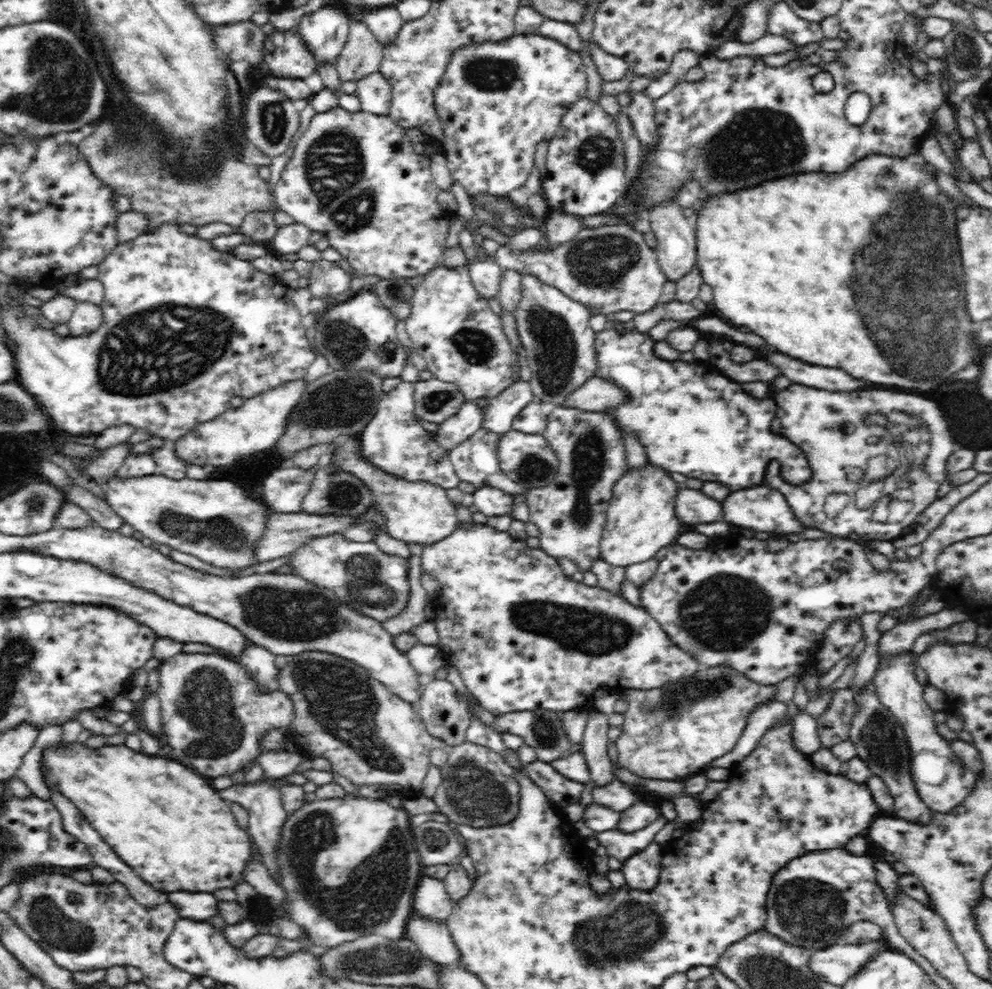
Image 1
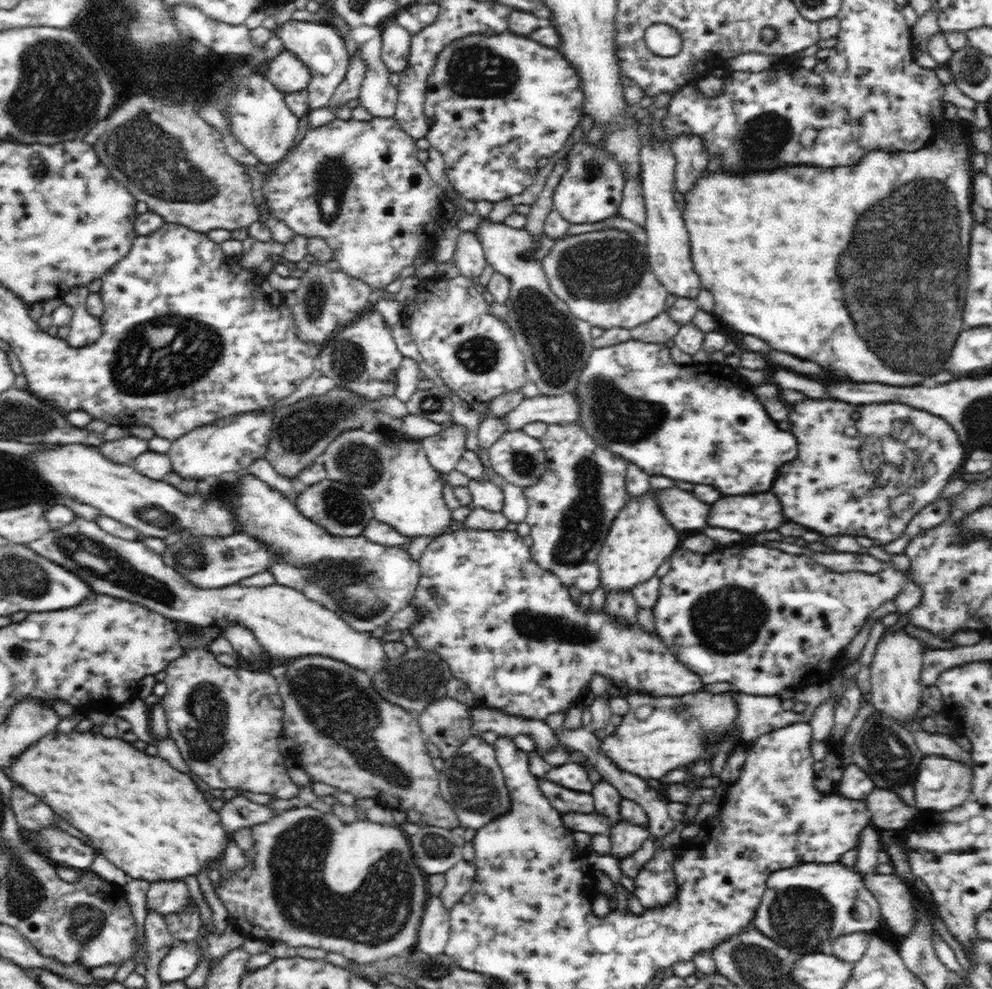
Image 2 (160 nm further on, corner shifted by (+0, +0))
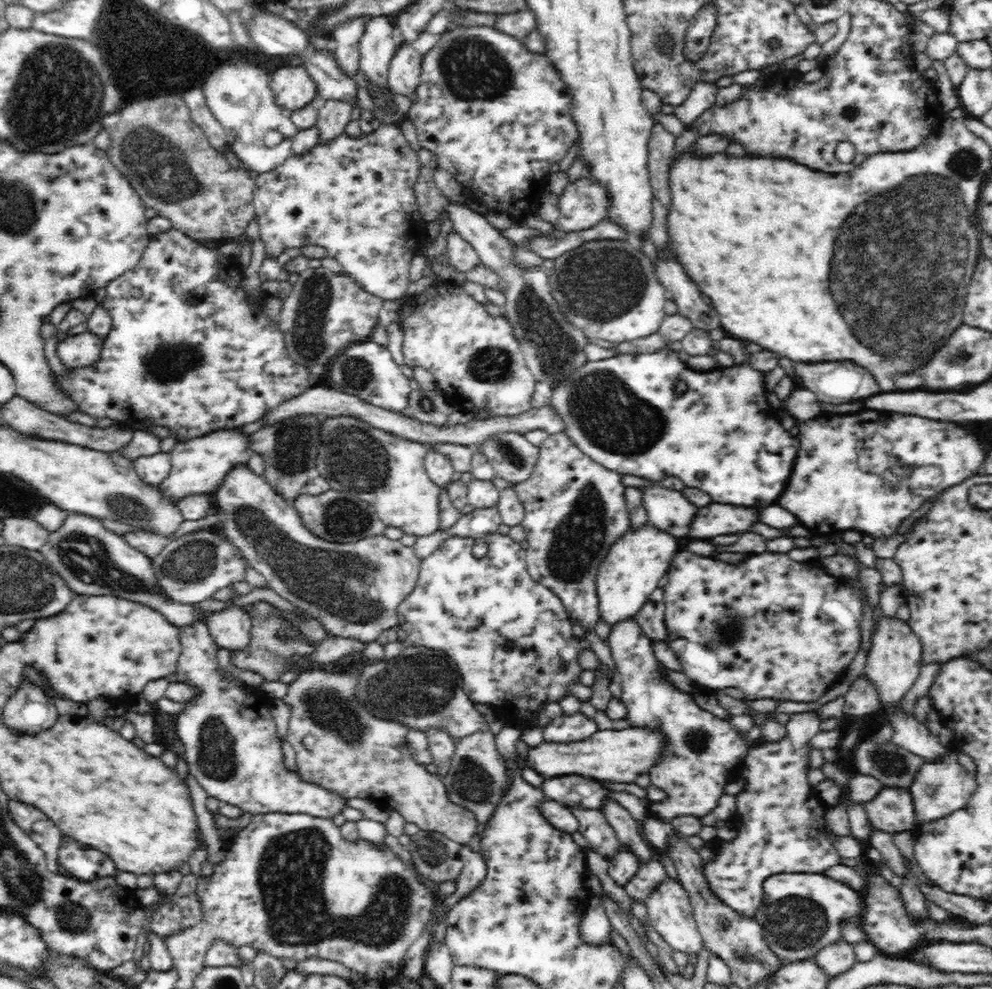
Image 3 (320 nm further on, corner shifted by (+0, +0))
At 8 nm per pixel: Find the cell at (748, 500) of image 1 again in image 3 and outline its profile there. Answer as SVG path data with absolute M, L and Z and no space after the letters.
M708 504L700 508L700 516L692 520L692 538L714 538L720 534L746 532L754 522L758 508L742 508L732 504Z

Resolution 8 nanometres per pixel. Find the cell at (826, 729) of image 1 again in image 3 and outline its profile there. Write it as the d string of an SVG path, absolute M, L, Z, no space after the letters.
M866 676L856 679L843 698L843 714L851 717L851 719L860 718L862 715L879 713L884 707L877 692L877 685Z

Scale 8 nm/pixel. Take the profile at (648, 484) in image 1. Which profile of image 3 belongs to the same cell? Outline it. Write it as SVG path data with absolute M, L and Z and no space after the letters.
M654 524L631 526L630 530L609 548L597 570L596 586L599 600L599 619L612 629L618 622L634 618L651 592L658 588L660 578L667 574L678 549L678 538L661 532Z

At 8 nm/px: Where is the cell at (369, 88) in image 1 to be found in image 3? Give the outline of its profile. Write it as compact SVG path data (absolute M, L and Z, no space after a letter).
M388 16L372 17L365 23L364 35L359 43L360 72L372 85L388 87L390 61L396 53L395 24Z

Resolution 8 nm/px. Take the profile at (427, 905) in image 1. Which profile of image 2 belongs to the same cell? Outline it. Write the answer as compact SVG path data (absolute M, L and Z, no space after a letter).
M430 895L418 929L416 948L428 956L445 952L449 939L450 911L442 905L440 897Z

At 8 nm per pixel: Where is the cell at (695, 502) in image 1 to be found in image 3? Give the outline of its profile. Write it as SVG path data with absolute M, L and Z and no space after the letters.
M662 486L642 488L644 508L648 512L648 522L654 522L661 532L672 532L673 537L686 536L690 530L690 520L696 516L698 508L690 504L680 492Z

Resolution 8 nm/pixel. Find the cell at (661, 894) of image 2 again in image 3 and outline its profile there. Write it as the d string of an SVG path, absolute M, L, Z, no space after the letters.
M668 879L659 884L651 897L645 902L650 926L673 948L674 951L688 954L696 954L704 944L700 931L697 929L696 921L692 916L692 905L688 893L677 881Z

